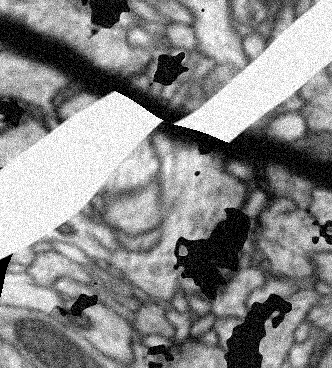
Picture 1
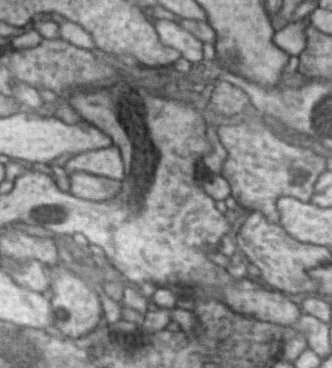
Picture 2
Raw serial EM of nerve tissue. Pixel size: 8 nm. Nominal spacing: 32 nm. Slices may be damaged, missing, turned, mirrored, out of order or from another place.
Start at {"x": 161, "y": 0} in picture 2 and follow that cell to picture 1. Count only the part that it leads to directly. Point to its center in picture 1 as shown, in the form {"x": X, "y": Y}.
{"x": 180, "y": 14}

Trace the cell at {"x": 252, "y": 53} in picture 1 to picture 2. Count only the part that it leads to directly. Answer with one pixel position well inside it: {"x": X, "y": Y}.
{"x": 294, "y": 38}

